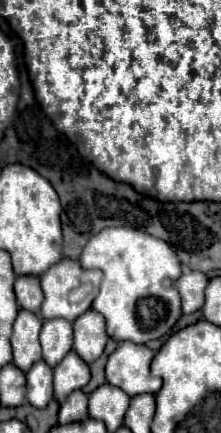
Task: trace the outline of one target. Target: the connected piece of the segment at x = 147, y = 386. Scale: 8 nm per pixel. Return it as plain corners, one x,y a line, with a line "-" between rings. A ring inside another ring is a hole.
118,343
118,349
108,357
106,363
106,379
110,385
120,387
126,395
142,395
142,393
158,393
162,387
162,379
150,375
150,363
154,359
154,351
146,345
136,343

